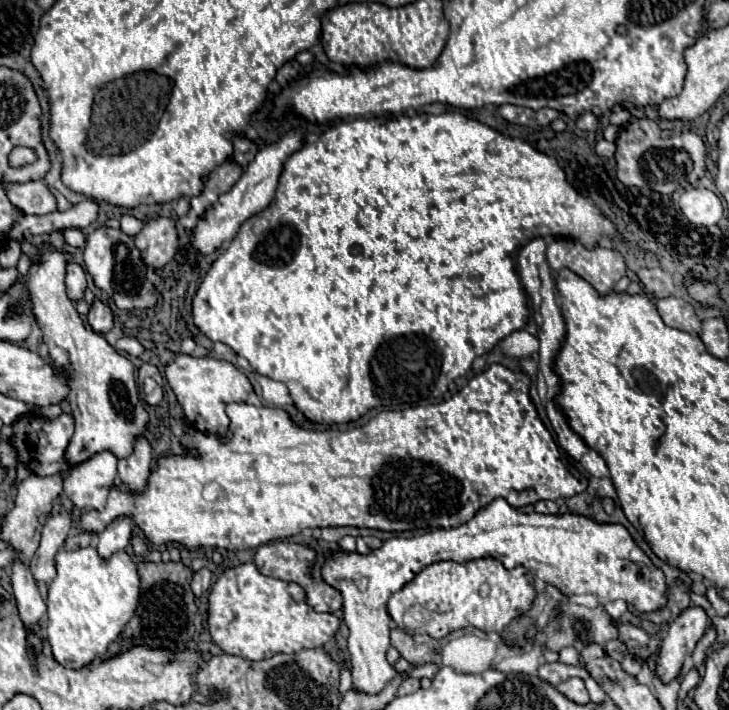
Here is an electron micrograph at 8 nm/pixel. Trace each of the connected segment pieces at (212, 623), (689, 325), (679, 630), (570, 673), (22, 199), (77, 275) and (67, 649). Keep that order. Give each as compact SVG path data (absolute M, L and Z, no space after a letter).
M253 563L226 569L217 579L209 595L209 619L207 621L209 621L209 633L213 641L225 653L247 657L251 661L269 659L277 653L293 655L303 649L325 647L339 631L339 617L333 613L319 613L311 605L307 605L307 595L301 585L261 575Z
M675 297L659 299L657 301L657 311L659 311L661 319L669 327L687 331L691 335L699 335L699 331L701 331L701 319L699 319L695 307L689 301L675 299Z
M687 607L669 623L657 659L657 673L665 683L677 677L687 653L693 653L707 625L709 617L703 607Z
M543 663L539 667L539 677L555 687L569 677L589 677L589 673L583 667L573 667L565 663Z
M1 181L1 185L7 191L9 201L23 213L47 215L47 213L57 211L55 197L51 195L51 191L47 189L43 181L27 181L27 183Z
M71 263L67 265L67 277L65 277L65 285L67 285L67 295L71 301L81 301L83 293L87 289L87 281L85 281L85 271L81 265Z
M93 547L77 551L61 549L55 555L55 567L57 577L51 581L47 597L47 643L59 665L83 669L107 653L107 647L135 614L139 603L137 567L125 551L115 553L111 559L101 559Z

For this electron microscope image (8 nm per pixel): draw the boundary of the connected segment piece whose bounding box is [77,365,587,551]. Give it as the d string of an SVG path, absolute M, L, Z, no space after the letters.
M491 365L487 371L481 375L475 375L467 387L463 387L457 395L453 395L449 401L437 404L418 404L403 409L403 411L381 411L377 417L373 417L367 425L363 427L349 427L345 431L341 429L301 429L297 427L291 417L277 407L255 407L247 403L229 403L227 415L231 419L229 429L225 435L215 435L215 433L203 433L197 431L195 427L187 427L187 431L181 437L183 453L177 455L163 455L155 461L155 467L151 469L151 475L147 479L147 489L143 493L131 493L125 489L125 485L113 485L109 493L109 503L103 511L85 511L77 519L77 525L87 531L87 533L101 533L113 519L125 515L129 517L141 531L143 537L153 543L153 545L167 545L167 543L179 543L187 549L205 549L205 547L219 547L219 549L251 549L251 547L261 547L269 541L293 537L305 527L371 527L371 529L381 529L381 531L417 531L417 529L449 529L449 527L459 527L467 523L479 509L489 505L493 499L503 497L511 507L525 507L529 503L537 503L541 499L551 499L557 501L559 497L573 497L581 493L587 485L581 483L581 479L575 479L567 465L561 461L559 447L551 433L543 427L537 409L533 407L529 399L529 377L519 371L511 371L503 365Z

